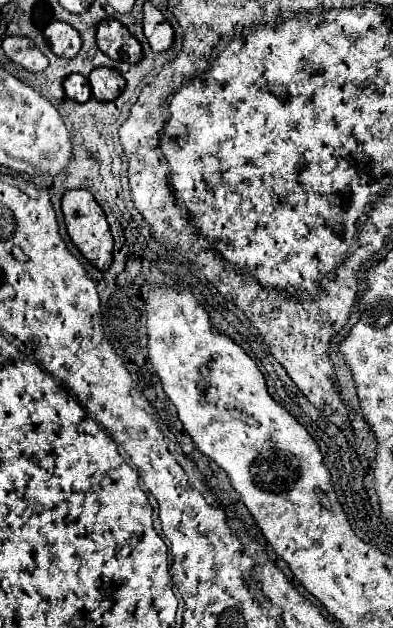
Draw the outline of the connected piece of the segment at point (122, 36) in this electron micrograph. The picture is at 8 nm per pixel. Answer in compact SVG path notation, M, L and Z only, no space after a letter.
M113 18L99 22L97 46L113 60L131 62L131 64L141 60L141 44L119 20L113 20Z

